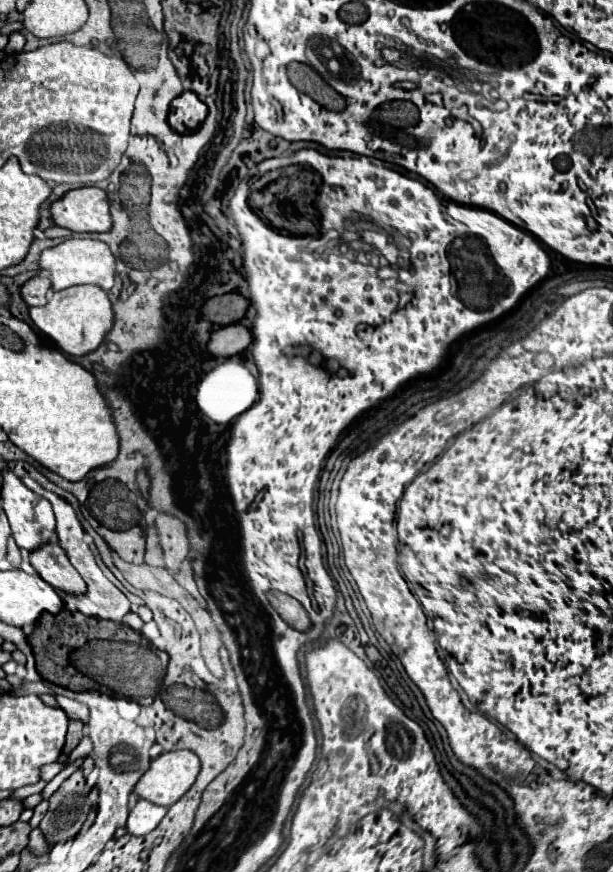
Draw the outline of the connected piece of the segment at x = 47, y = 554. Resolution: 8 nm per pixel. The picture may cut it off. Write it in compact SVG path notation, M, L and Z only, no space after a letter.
M43 544L43 548L35 548L35 552L29 552L29 562L37 574L53 588L69 594L85 592L83 578L71 566L67 554L59 544Z

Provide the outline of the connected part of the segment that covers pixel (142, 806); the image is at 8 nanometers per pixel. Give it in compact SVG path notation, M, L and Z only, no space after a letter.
M139 800L135 804L135 808L129 812L127 818L127 832L133 836L143 836L147 832L151 832L167 814L165 806L147 802L147 800Z

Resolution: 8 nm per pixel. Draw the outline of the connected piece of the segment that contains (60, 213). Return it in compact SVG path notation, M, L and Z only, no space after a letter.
M77 188L65 192L49 206L57 226L73 232L107 232L111 230L109 198L101 188Z

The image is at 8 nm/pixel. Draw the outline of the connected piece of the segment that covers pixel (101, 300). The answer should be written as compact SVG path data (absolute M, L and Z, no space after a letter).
M71 286L67 290L53 292L45 306L29 308L29 316L43 334L53 338L57 346L71 356L83 356L95 350L105 340L105 334L113 324L113 310L107 292L97 286Z

